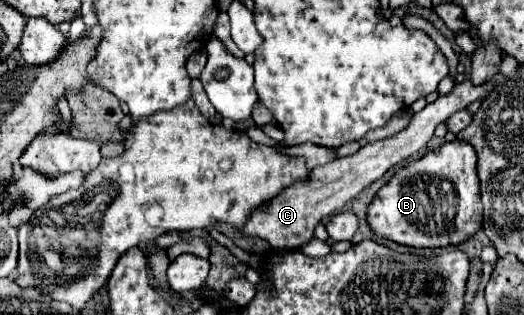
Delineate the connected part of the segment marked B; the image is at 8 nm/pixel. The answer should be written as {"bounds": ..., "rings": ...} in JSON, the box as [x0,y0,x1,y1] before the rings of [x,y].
{"bounds":[367,140,483,248],"rings":[[[463,140],[445,142],[439,150],[427,152],[423,158],[403,166],[377,194],[367,210],[367,224],[375,236],[409,248],[445,248],[469,240],[483,224],[483,206],[479,196],[477,156],[471,144]]]}

